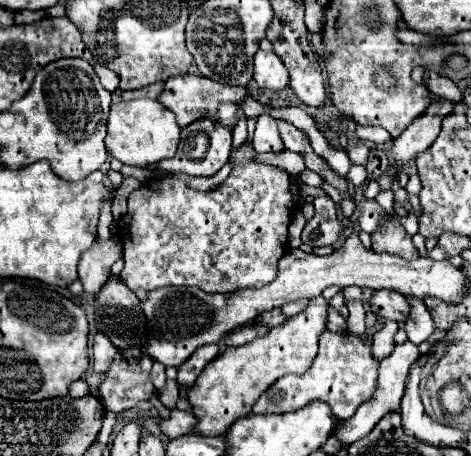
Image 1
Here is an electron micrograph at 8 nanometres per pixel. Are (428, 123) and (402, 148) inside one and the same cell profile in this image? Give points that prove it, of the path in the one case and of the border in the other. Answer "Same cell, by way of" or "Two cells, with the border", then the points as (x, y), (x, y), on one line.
Same cell, by way of (404, 141)

